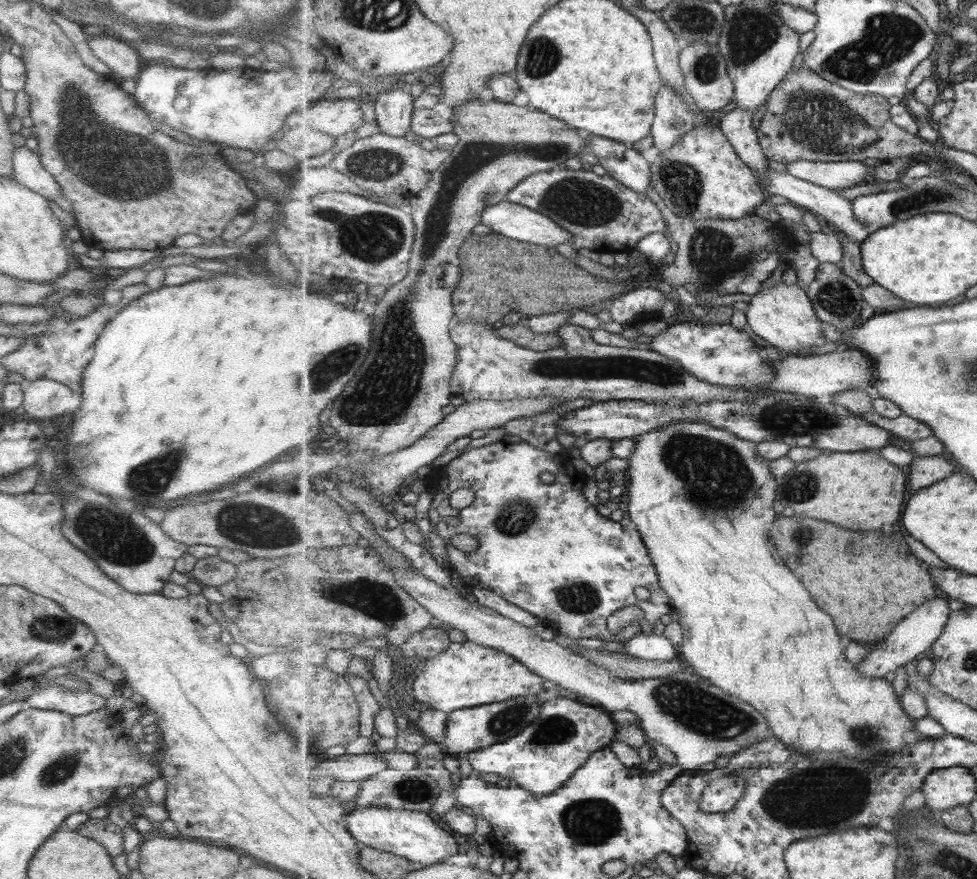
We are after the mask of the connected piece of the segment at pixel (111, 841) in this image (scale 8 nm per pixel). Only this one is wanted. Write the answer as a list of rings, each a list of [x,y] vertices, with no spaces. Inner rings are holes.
[[[88,818],[75,831],[77,834],[100,844],[111,859],[122,853],[121,829],[111,822]]]

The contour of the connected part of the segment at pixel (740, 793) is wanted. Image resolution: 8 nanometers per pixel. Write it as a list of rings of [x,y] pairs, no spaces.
[[[730,774],[711,782],[701,797],[701,808],[705,812],[718,813],[733,810],[745,796],[747,781],[742,776]]]

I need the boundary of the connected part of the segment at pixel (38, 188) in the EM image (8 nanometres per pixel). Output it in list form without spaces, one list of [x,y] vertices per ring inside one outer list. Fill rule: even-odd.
[[[15,147],[12,154],[12,178],[23,188],[47,200],[62,197],[61,187],[40,165],[38,154],[27,147]]]

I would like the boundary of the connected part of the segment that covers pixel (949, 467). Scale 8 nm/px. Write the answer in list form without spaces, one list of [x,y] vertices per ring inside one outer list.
[[[933,455],[916,458],[909,465],[908,470],[911,488],[921,490],[949,478],[956,471],[956,467],[941,455]]]

